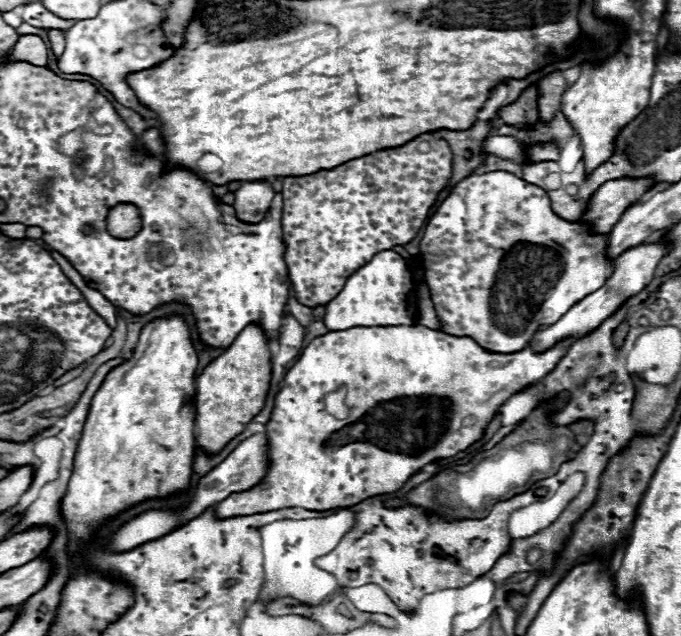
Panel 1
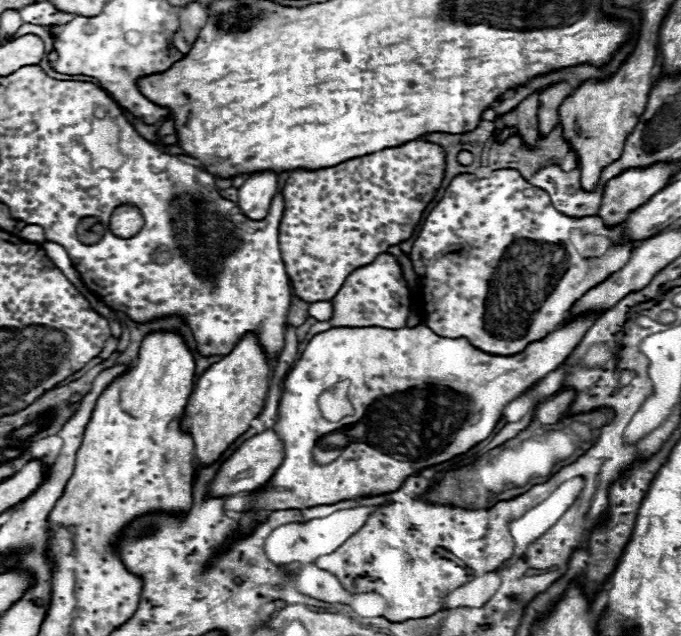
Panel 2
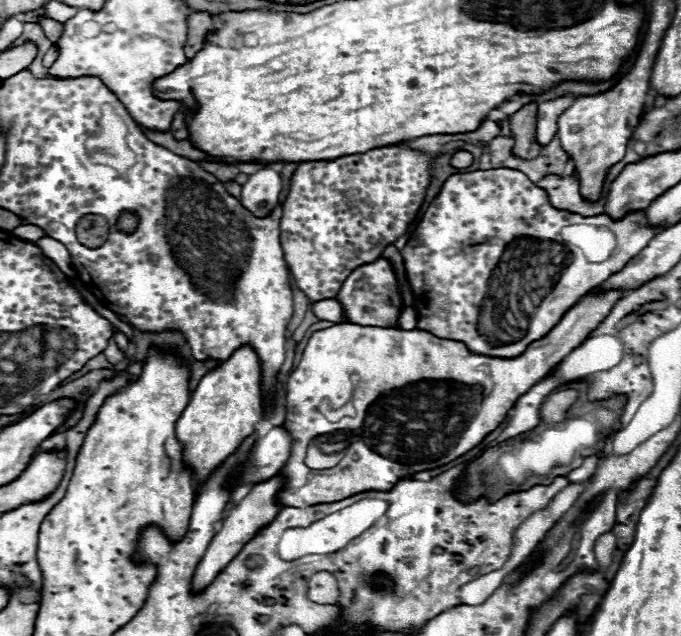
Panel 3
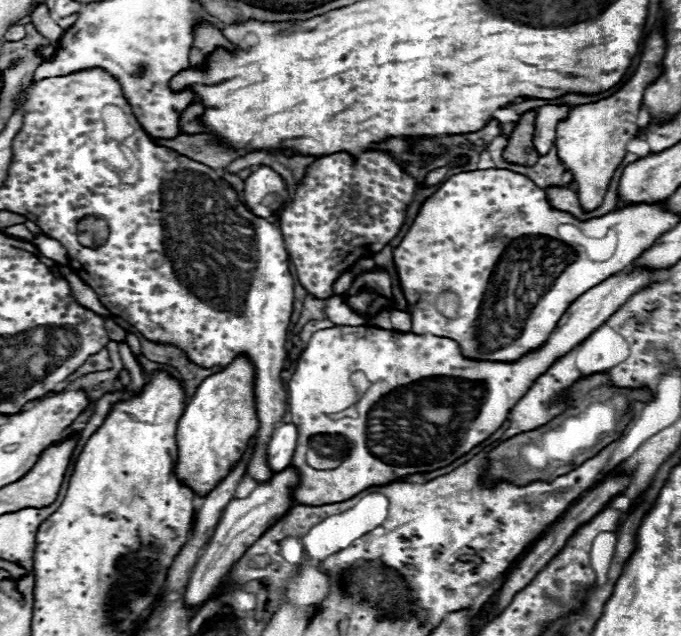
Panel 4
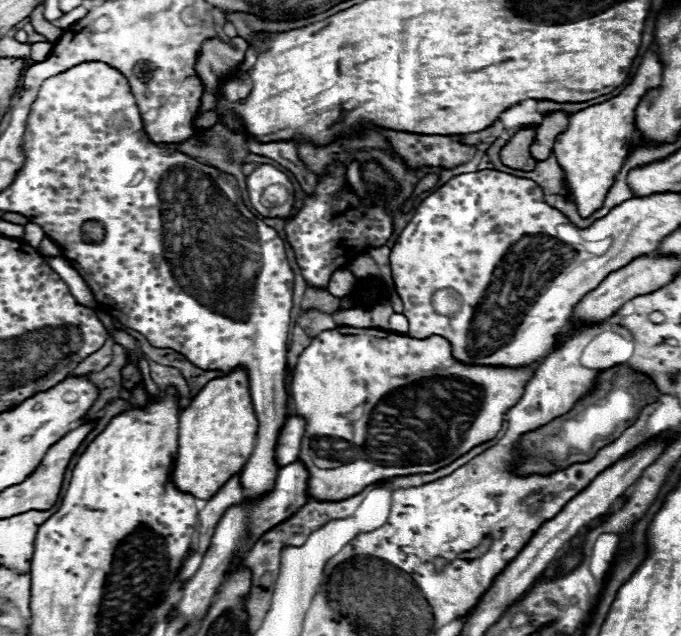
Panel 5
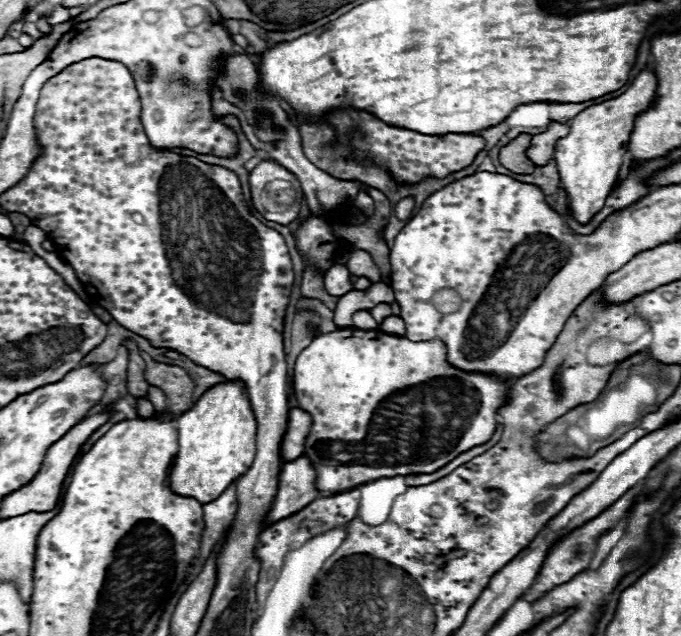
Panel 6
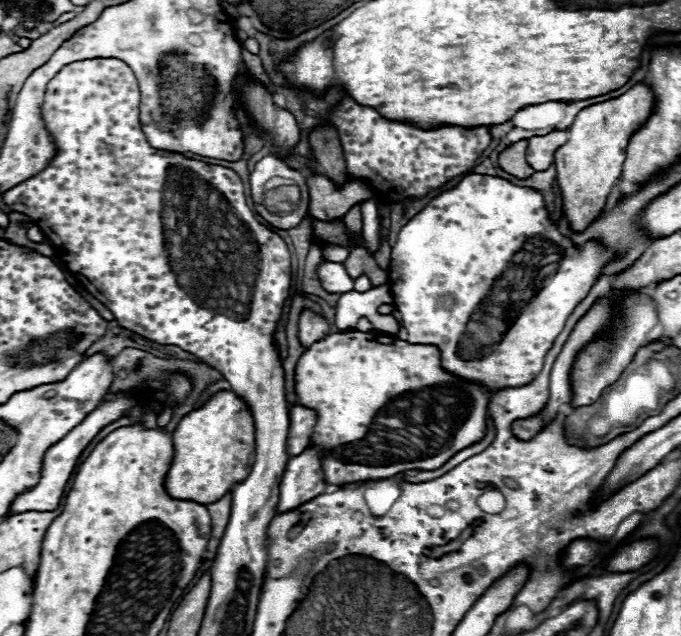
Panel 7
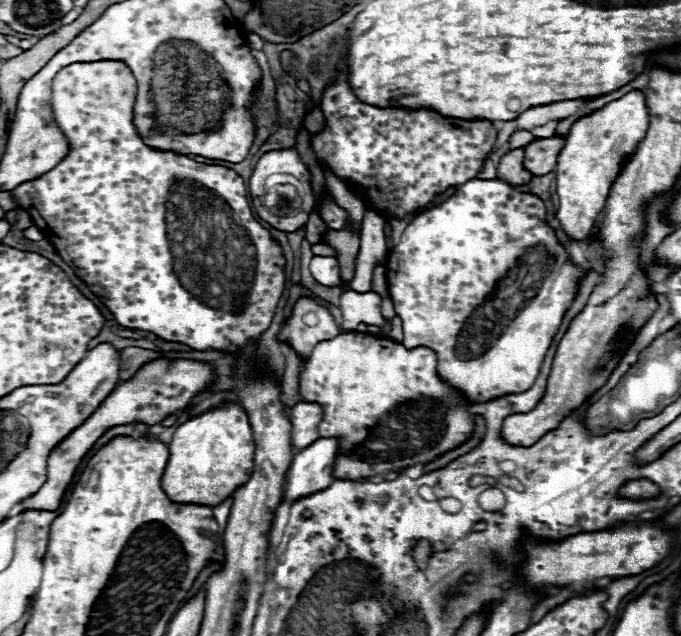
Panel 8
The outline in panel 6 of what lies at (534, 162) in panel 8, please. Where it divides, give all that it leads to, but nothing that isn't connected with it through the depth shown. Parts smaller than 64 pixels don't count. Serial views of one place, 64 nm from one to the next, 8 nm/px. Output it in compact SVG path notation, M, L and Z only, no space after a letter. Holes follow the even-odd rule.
M550 122L544 132L536 134L532 138L532 144L528 148L528 158L532 158L532 162L536 162L536 166L548 164L548 160L552 160L556 140L566 136L566 134L568 134L568 124Z

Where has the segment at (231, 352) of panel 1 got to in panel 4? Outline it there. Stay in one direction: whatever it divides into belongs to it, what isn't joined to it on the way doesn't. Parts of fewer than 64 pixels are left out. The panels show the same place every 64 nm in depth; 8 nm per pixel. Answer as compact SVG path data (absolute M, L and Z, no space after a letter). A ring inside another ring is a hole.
M246 354L236 356L226 368L204 378L192 400L186 404L178 420L176 442L178 460L176 476L196 490L198 496L208 494L220 478L240 460L248 440L258 432L260 420L254 398L254 364Z

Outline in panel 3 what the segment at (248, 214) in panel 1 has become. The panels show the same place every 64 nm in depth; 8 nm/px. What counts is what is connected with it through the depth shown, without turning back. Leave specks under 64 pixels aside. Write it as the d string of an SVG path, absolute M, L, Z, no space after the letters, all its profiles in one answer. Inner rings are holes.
M260 168L258 172L250 174L246 184L242 186L240 204L260 216L264 208L272 208L280 200L282 192L282 180L276 170L272 168Z

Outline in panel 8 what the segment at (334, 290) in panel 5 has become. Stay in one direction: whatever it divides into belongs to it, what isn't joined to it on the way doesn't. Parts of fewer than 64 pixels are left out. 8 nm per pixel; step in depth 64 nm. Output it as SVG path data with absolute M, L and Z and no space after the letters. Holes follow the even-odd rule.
M314 256L310 262L310 272L312 276L322 284L322 286L344 286L340 278L340 266L336 258L326 258L326 256Z

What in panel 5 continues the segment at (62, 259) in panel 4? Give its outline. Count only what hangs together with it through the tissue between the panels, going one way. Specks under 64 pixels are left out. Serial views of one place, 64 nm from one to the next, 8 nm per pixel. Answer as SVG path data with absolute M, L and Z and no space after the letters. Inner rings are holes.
M42 238L42 242L40 242L38 250L40 250L44 256L62 256L62 252L60 252L58 244L56 244L56 242L52 242L50 238Z

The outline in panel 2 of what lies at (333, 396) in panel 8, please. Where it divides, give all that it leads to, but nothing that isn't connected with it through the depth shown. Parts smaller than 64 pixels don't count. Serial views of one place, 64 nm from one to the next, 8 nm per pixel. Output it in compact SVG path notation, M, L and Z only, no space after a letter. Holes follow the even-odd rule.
M588 314L570 322L564 328L554 330L540 342L532 342L524 352L512 356L494 356L474 348L466 338L444 338L434 334L428 326L418 324L414 328L330 328L316 334L300 360L288 372L284 380L284 392L278 406L278 420L272 430L284 442L284 460L272 478L262 486L260 492L250 492L246 496L230 496L224 502L224 510L248 512L248 510L286 510L286 508L312 508L328 506L344 500L356 500L364 496L376 496L386 492L396 492L408 476L418 474L422 468L446 462L458 454L464 454L484 438L488 438L502 416L504 406L518 394L526 392L534 382L542 380L548 372L556 370L564 358L576 348L576 342L584 336L588 326L592 326L598 316ZM340 380L350 380L348 400L354 406L354 416L348 416L336 424L328 422L318 406L318 396L332 388ZM360 426L360 436L342 448L340 458L330 464L316 464L312 450L316 442L336 430L348 430Z

